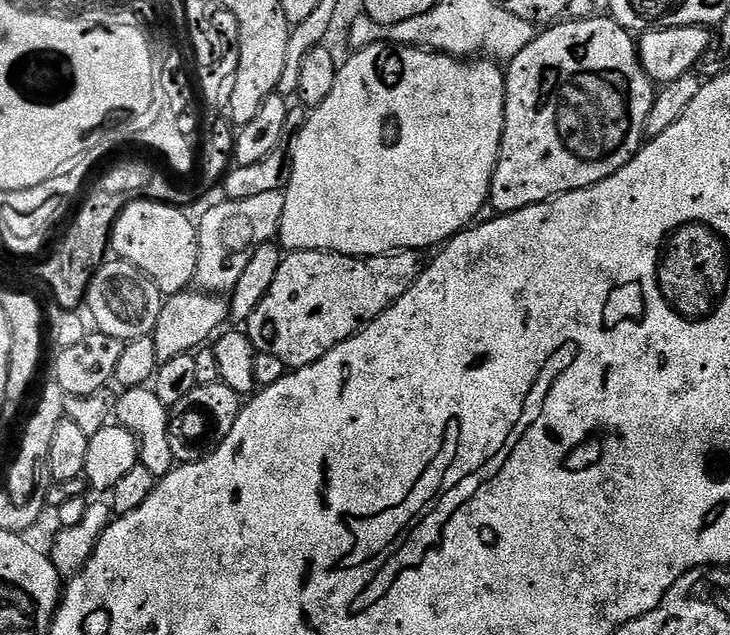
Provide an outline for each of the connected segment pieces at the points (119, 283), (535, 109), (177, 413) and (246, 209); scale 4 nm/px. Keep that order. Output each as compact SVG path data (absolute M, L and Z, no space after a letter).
M109 259L101 264L100 268L94 274L94 278L88 287L88 298L86 309L92 315L95 331L105 332L114 338L122 341L137 340L143 336L151 336L154 326L158 322L158 314L162 314L162 306L165 297L160 288L152 281L138 266L134 266L125 260Z
M593 14L584 20L568 18L563 22L545 27L532 39L530 46L526 46L526 50L519 52L506 68L504 78L504 133L500 143L500 157L492 175L491 207L496 207L495 211L500 214L522 210L526 206L534 206L551 200L554 196L565 196L567 192L577 192L583 188L594 186L598 182L610 178L618 170L622 170L622 166L626 166L626 162L633 160L645 143L650 106L654 106L657 91L657 85L640 64L638 44L633 33L612 19L611 15Z
M221 383L197 384L194 390L190 390L187 398L182 398L182 402L178 402L178 406L174 406L167 413L170 450L174 450L176 461L180 464L193 464L196 460L202 460L215 452L216 447L230 434L230 430L234 430L234 422L238 422L241 407L242 397L234 390L230 390L230 386Z
M258 194L258 198L225 199L223 203L206 209L204 217L198 220L198 266L195 283L208 294L231 293L238 278L242 278L242 270L246 270L250 258L254 258L263 244L277 239L282 222L284 194Z

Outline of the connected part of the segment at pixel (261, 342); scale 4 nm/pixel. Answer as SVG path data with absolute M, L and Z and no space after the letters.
M401 250L390 252L386 256L370 256L367 258L363 256L344 256L341 252L288 252L281 259L278 274L274 274L274 282L270 286L266 298L262 298L262 302L258 302L258 310L254 310L254 314L246 322L248 336L252 339L252 344L256 347L257 352L274 354L274 358L282 358L285 369L295 370L310 366L314 362L321 360L326 354L330 354L330 350L334 350L334 346L338 346L355 336L371 320L378 319L394 302L398 302L398 298L402 298L402 294L406 294L406 290L410 290L410 286L414 286L414 282L420 276L422 271L420 256L421 253L416 250Z

